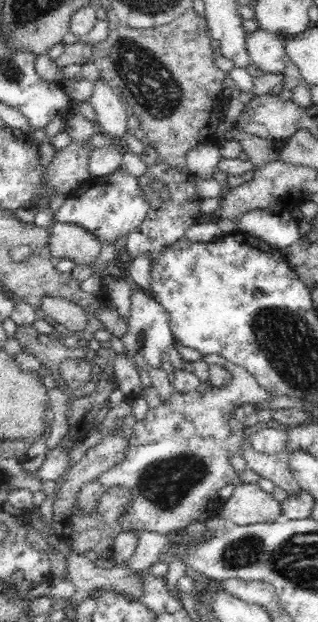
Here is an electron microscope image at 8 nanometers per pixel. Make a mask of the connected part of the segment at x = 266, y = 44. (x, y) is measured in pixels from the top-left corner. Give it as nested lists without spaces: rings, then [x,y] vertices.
[[[260,28],[245,36],[247,51],[251,64],[260,70],[279,73],[290,67],[283,39]]]

